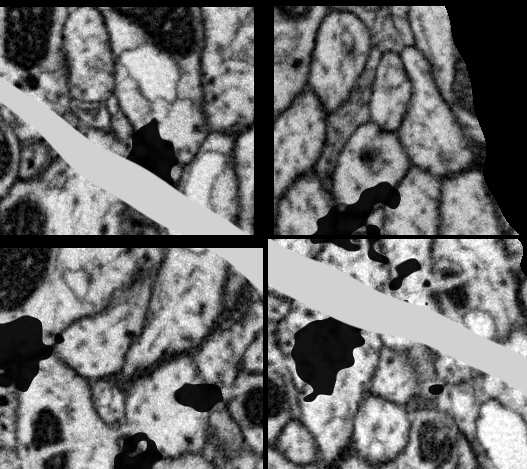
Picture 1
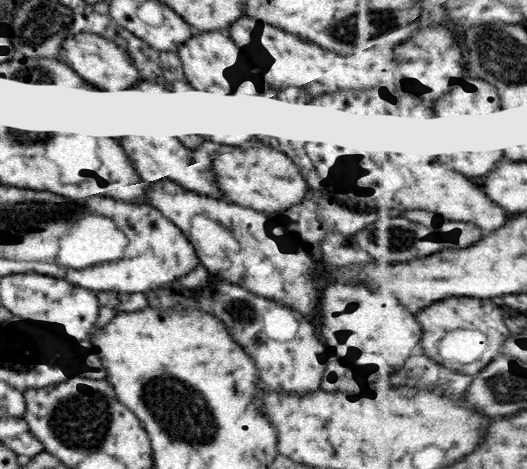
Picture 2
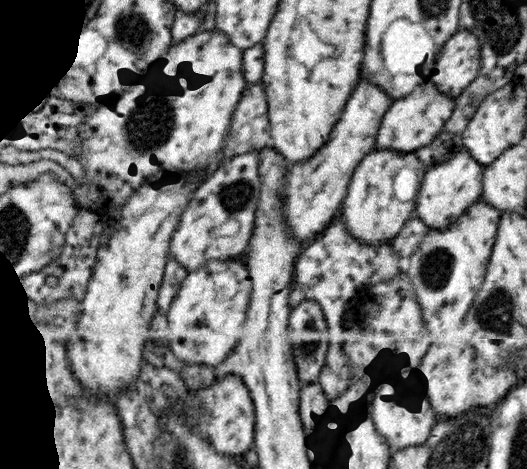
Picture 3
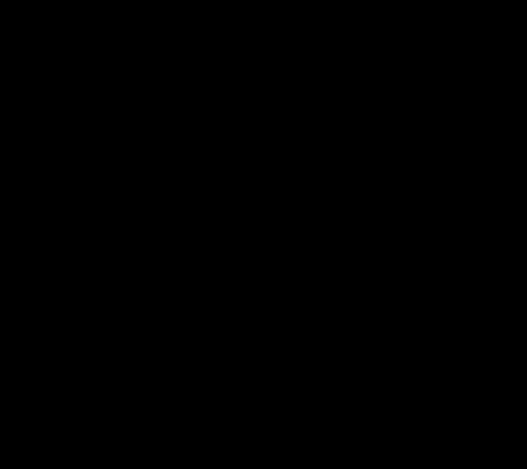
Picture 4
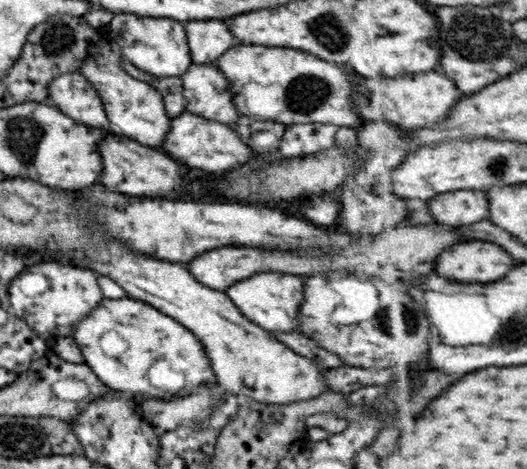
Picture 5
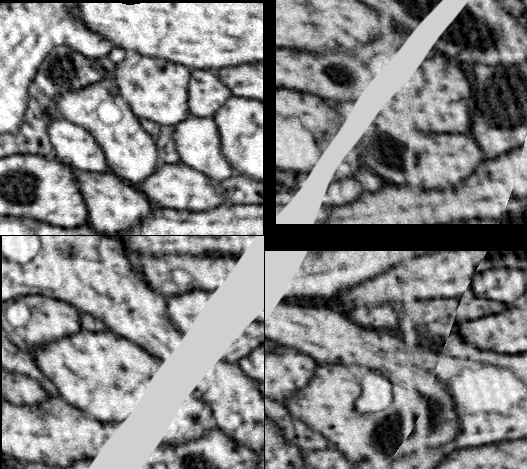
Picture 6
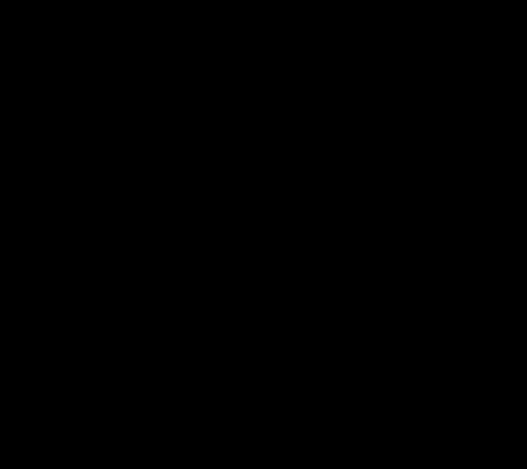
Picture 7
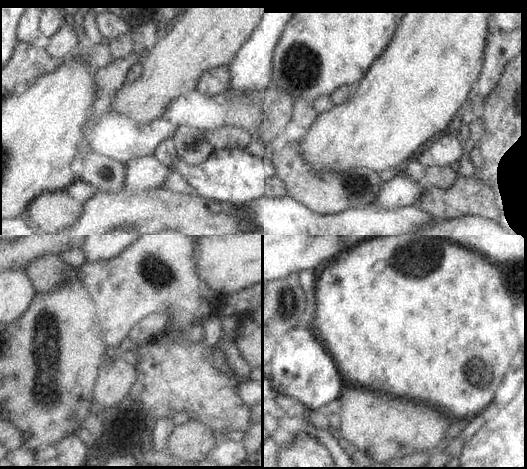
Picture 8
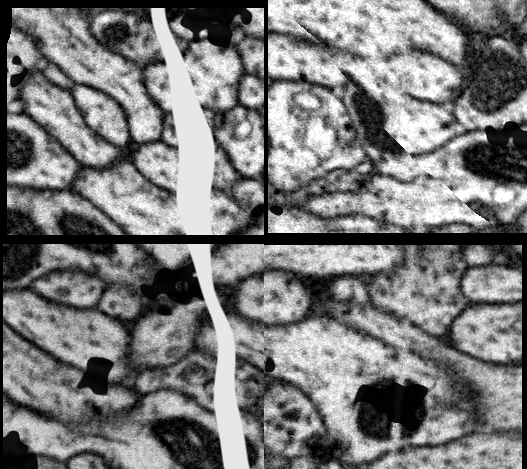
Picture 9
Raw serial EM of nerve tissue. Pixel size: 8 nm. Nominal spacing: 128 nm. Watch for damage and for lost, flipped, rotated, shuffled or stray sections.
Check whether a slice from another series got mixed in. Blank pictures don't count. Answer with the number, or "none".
8

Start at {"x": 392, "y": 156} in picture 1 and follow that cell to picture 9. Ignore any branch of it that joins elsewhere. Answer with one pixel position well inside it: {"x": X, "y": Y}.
{"x": 250, "y": 153}

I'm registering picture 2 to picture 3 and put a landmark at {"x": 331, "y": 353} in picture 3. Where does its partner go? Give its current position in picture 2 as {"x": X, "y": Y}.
{"x": 400, "y": 217}

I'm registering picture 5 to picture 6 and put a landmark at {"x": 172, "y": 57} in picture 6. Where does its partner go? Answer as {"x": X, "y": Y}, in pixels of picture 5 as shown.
{"x": 169, "y": 10}

